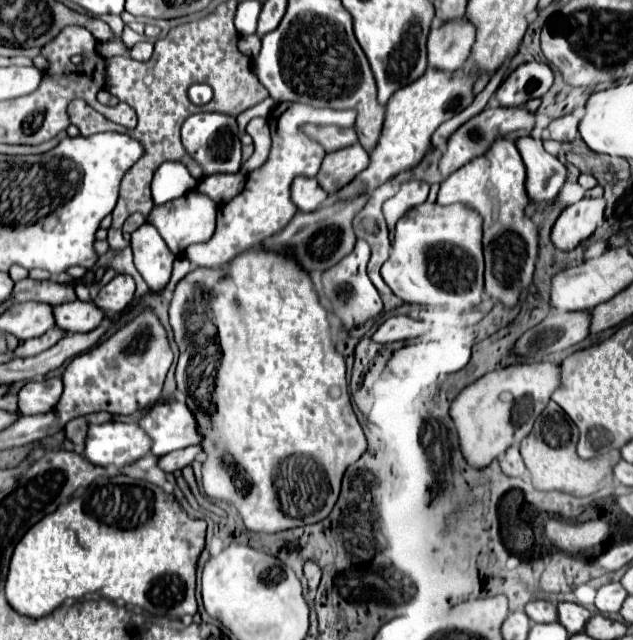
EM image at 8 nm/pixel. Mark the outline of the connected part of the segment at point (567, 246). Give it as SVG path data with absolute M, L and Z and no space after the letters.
M580 199L566 207L552 227L552 243L560 251L572 251L588 239L598 227L604 213L604 199Z

